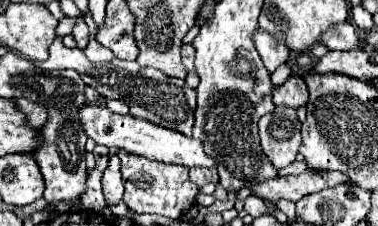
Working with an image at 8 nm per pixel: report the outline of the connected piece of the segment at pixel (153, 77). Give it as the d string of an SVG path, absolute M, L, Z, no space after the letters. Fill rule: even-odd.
M56 38L50 46L50 56L46 62L40 64L44 70L62 70L62 68L72 68L76 70L84 82L88 86L92 86L102 98L116 98L116 100L122 100L128 108L130 108L130 114L136 116L136 118L144 118L152 124L158 124L158 126L164 126L164 128L172 128L184 136L192 136L192 124L194 124L194 110L196 110L196 92L192 88L186 86L184 80L178 80L178 78L168 78L166 74L160 74L160 70L156 68L144 68L140 66L138 62L122 62L118 58L114 58L112 62L102 62L102 64L94 64L90 62L82 50L70 50L62 44L62 38Z

